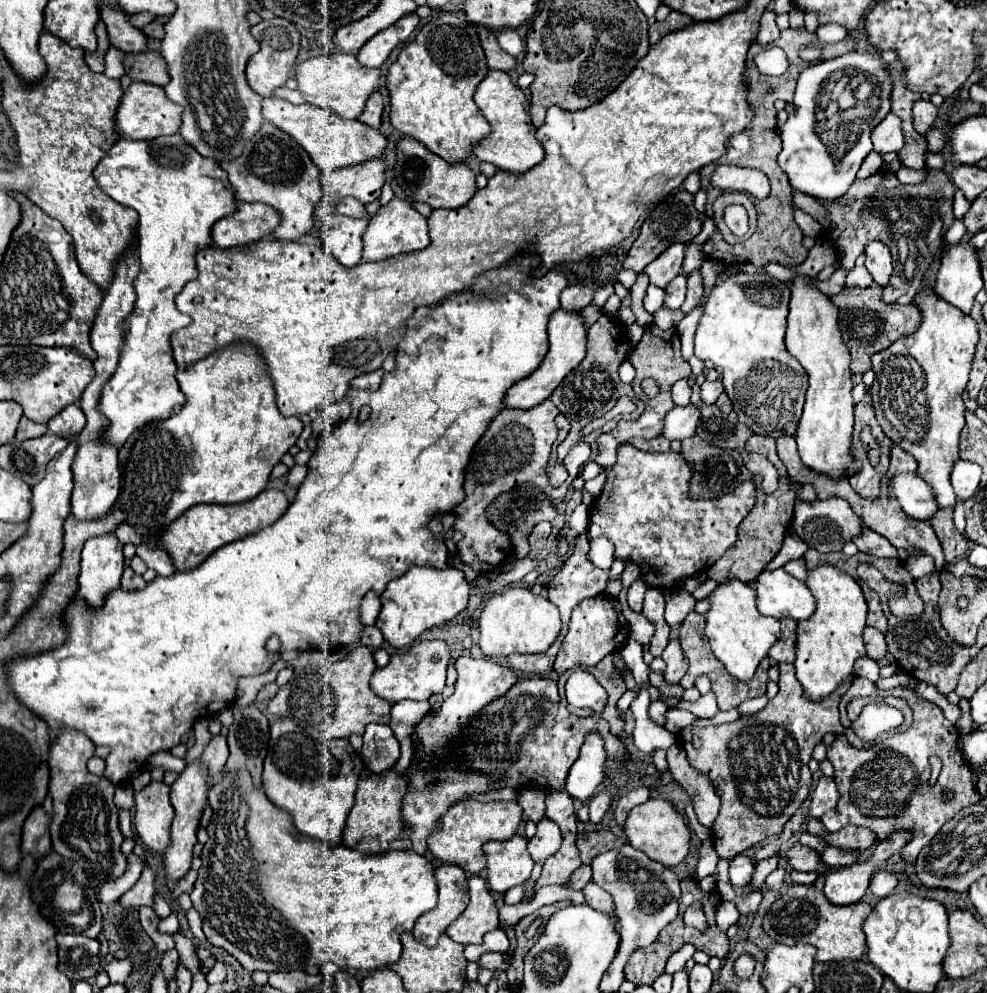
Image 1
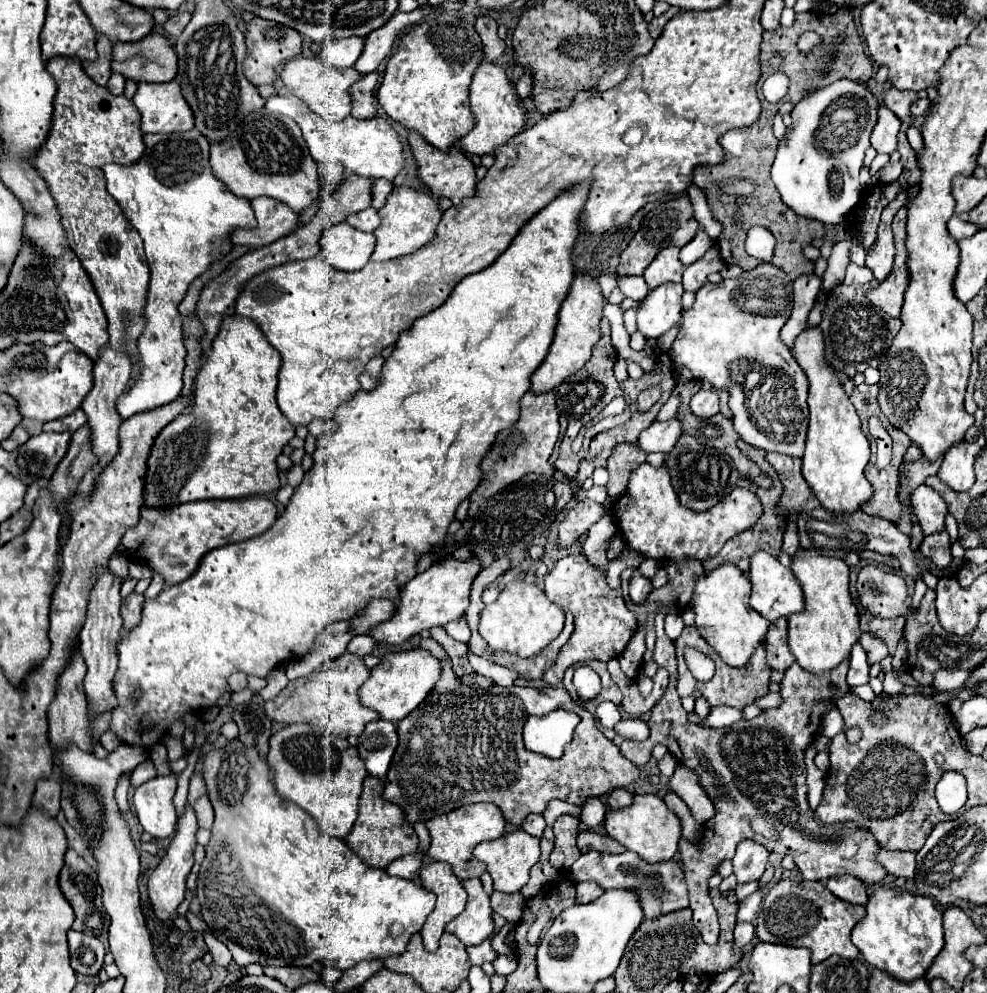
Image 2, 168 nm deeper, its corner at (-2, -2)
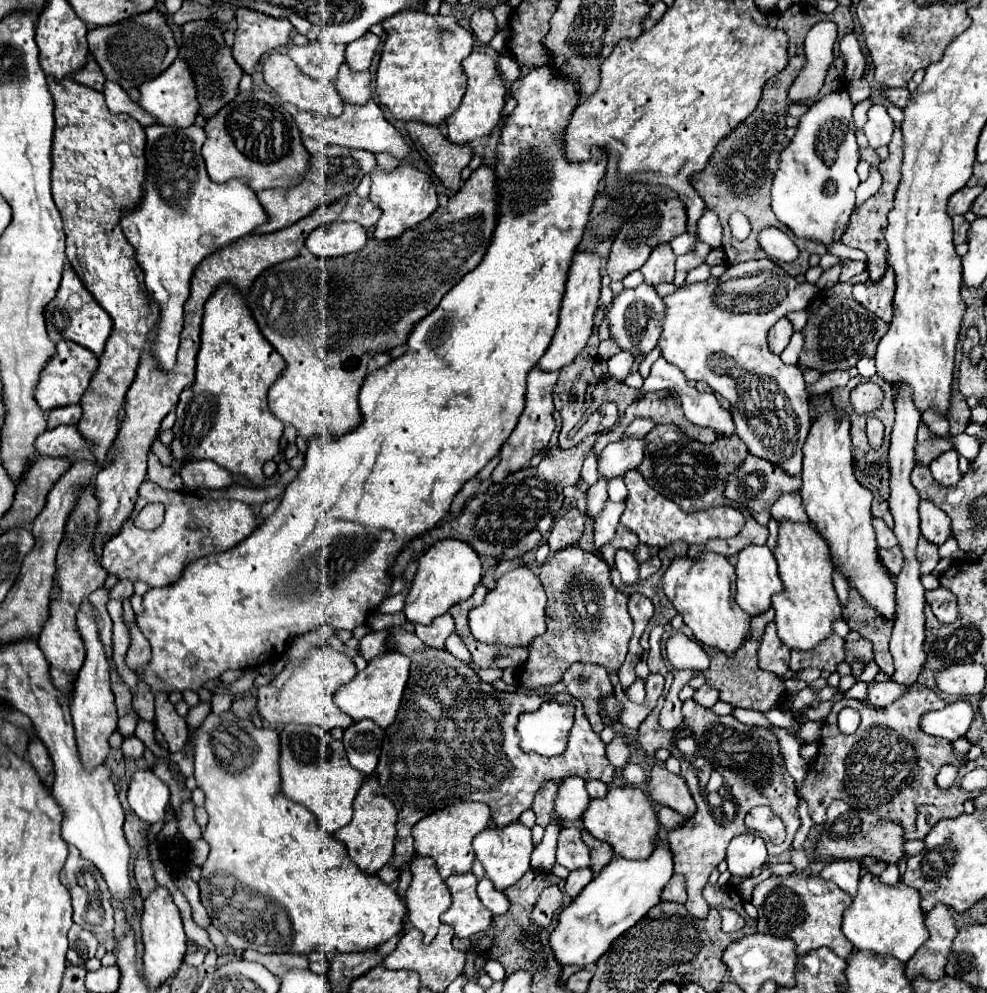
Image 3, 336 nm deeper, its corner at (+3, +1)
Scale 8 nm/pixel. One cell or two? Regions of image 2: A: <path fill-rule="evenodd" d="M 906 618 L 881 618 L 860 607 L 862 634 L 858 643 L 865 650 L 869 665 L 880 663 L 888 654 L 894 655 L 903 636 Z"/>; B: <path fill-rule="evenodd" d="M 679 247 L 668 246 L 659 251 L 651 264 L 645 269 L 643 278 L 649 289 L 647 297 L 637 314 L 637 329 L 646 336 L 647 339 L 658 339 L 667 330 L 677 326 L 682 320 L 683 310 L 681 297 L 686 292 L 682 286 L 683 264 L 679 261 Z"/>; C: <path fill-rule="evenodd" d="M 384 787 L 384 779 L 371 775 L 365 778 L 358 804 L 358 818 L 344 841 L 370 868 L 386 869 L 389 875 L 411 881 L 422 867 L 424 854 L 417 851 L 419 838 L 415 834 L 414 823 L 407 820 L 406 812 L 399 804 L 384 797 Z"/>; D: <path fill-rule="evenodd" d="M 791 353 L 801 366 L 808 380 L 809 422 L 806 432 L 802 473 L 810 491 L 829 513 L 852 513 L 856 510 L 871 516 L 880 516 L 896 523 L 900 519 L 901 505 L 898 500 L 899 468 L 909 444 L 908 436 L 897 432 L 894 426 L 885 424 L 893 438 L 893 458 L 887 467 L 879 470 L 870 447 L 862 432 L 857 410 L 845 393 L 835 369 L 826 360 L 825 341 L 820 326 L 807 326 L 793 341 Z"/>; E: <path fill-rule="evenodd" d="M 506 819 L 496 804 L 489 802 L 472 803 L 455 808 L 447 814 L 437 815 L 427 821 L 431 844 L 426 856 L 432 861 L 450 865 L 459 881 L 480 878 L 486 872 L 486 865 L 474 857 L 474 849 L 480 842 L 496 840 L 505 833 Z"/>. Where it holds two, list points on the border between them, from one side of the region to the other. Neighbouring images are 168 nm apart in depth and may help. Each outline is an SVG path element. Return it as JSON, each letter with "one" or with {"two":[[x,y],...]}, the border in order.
{"A":{"two":[[862,632],[869,631],[876,635],[885,644],[888,653]]},"B":{"two":[[681,283],[679,281],[667,281],[649,290]]},"C":{"two":[[416,851],[400,855],[386,869]]},"D":{"two":[[869,460],[863,473],[870,483],[872,493],[860,508]]},"E":"one"}

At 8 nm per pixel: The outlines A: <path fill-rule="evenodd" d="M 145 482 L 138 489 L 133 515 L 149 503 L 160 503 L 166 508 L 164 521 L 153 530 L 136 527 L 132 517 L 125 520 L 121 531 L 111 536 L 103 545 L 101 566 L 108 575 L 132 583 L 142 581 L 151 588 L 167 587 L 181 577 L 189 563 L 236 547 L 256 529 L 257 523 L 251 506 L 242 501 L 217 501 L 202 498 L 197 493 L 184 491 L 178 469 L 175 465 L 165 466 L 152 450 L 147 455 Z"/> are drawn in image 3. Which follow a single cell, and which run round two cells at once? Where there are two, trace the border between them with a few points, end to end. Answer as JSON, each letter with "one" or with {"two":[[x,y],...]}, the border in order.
{"A":{"two":[[145,480],[151,480],[168,490],[181,489],[183,491]]}}

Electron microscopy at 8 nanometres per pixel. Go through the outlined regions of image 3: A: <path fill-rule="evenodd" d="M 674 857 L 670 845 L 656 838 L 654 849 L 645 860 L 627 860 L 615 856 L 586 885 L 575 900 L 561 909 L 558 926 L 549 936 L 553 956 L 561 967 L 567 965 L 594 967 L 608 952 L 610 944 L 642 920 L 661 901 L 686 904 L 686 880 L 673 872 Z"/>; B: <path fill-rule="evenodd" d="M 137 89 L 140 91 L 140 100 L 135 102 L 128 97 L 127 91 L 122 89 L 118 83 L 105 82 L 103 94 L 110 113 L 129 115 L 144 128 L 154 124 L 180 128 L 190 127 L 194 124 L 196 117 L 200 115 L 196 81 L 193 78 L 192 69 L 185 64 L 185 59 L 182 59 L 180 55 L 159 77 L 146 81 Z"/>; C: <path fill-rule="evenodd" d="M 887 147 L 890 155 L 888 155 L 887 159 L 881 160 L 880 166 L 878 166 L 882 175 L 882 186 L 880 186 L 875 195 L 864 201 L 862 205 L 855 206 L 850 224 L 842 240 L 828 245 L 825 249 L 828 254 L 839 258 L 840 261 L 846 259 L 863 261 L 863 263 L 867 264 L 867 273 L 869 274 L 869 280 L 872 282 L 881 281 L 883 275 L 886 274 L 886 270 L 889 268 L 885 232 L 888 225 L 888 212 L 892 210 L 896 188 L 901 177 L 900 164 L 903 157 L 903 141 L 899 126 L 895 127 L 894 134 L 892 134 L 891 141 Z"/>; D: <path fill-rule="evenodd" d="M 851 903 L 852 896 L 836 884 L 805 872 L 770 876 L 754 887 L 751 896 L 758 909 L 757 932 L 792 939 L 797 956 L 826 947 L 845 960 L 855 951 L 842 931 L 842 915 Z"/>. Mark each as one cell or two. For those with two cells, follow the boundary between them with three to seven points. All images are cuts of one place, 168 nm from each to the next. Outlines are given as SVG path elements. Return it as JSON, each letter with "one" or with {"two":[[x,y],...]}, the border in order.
{"A":{"two":[[674,873],[661,890],[661,900]]},"B":{"two":[[137,102],[148,113],[157,123]]},"C":{"two":[[840,240],[848,246],[861,250],[867,258],[867,263]]},"D":"one"}

